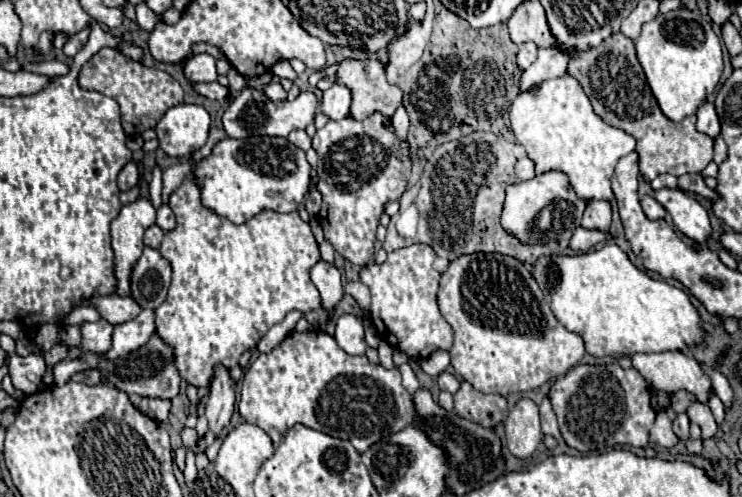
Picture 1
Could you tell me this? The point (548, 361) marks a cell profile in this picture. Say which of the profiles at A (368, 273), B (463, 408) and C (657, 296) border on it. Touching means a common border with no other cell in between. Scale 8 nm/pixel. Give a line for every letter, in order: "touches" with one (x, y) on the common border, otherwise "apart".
A: touches (442, 314)
B: touches (483, 391)
C: touches (554, 314)

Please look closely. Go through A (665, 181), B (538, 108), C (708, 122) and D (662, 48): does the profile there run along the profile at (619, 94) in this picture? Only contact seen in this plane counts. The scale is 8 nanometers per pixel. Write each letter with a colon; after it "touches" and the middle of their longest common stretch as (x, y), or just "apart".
A: touches (665, 173)
B: touches (598, 114)
C: touches (700, 130)
D: touches (652, 92)

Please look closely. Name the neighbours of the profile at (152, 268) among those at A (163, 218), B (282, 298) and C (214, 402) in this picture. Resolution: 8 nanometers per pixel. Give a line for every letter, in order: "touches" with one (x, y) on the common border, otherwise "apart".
A: apart
B: touches (171, 277)
C: apart

